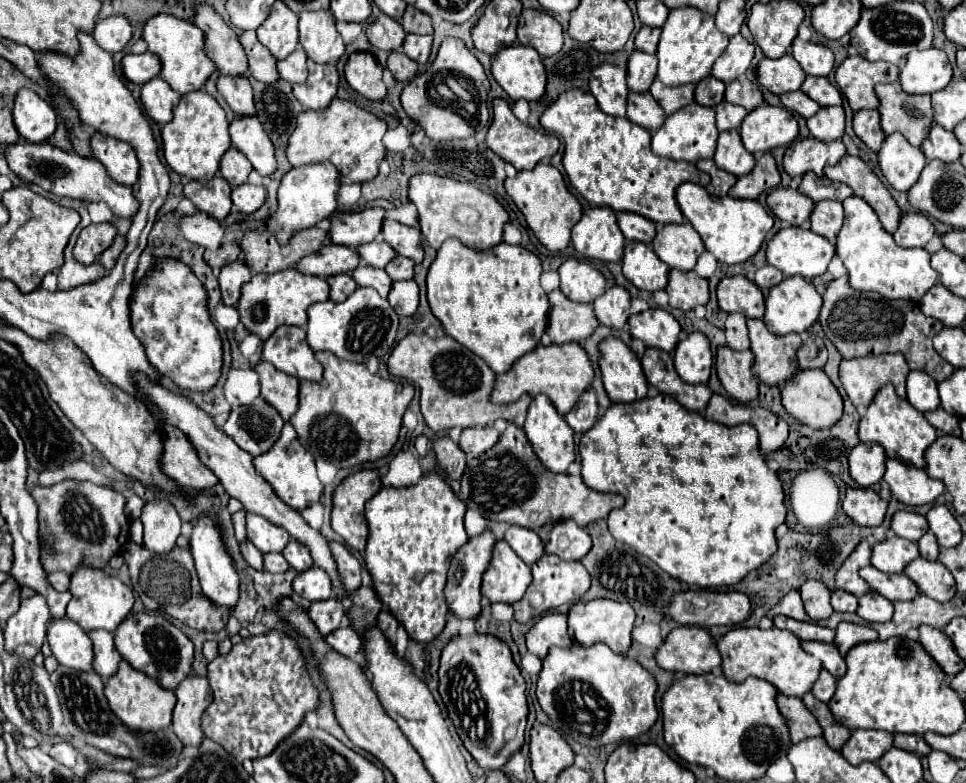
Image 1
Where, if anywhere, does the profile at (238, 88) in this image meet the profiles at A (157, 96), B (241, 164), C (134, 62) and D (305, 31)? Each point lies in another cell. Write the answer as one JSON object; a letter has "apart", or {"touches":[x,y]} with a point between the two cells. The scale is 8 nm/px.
{"A":"apart","B":"apart","C":"apart","D":"apart"}

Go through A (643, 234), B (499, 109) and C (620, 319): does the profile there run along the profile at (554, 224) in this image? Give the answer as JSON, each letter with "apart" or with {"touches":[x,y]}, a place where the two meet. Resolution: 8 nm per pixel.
{"A":"apart","B":{"touches":[530,168]},"C":"apart"}

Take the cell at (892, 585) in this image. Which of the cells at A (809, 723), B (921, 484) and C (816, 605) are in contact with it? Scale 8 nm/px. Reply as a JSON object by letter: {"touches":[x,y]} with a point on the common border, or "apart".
{"A":"apart","B":"apart","C":"apart"}

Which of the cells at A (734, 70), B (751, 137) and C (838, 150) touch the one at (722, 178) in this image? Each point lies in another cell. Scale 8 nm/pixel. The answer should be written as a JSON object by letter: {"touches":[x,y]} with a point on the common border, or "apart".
{"A":"apart","B":"apart","C":"apart"}

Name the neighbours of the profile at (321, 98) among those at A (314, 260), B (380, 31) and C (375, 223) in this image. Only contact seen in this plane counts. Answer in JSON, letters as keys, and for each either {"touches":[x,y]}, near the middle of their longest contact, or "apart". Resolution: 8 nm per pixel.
{"A":"apart","B":"apart","C":"apart"}

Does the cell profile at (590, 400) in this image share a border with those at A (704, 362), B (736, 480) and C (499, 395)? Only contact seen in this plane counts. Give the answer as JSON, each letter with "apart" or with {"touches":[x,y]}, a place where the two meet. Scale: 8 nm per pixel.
{"A":"apart","B":{"touches":[591,426]},"C":{"touches":[577,400]}}

